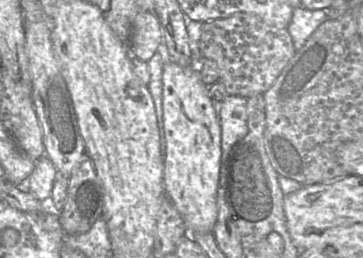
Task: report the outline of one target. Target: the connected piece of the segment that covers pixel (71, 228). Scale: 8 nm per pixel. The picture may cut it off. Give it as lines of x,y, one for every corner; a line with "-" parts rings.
87,154
67,179
67,198
60,212
60,225
67,234
85,233
103,215
102,185

